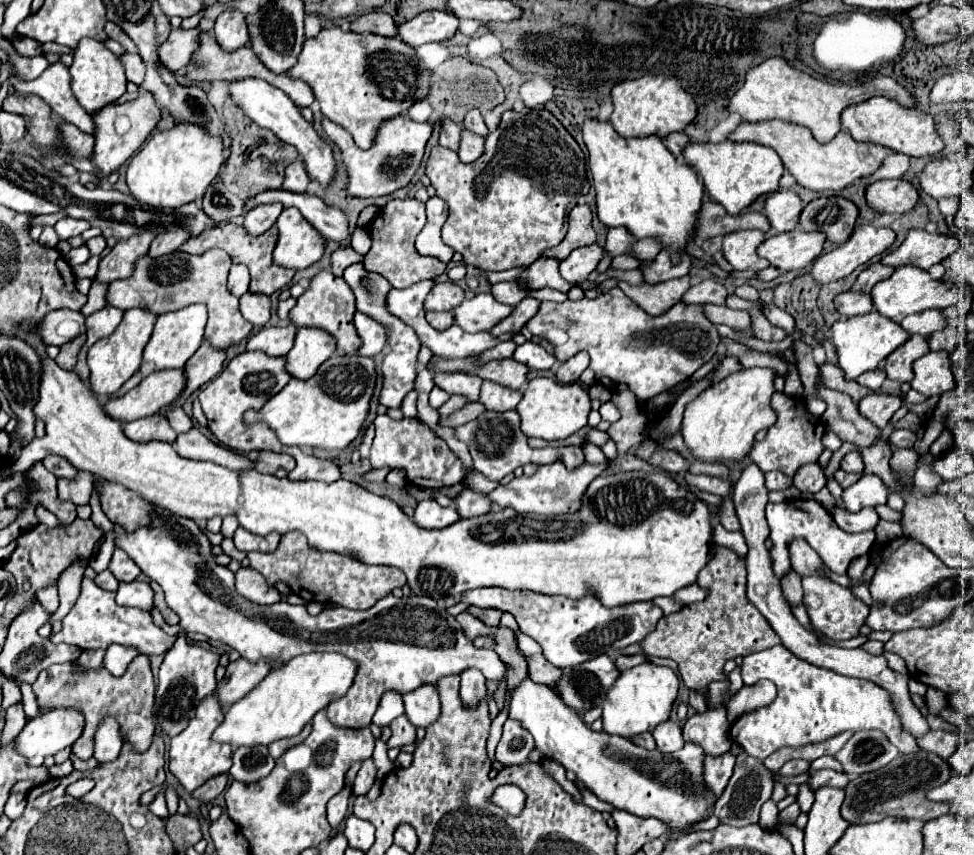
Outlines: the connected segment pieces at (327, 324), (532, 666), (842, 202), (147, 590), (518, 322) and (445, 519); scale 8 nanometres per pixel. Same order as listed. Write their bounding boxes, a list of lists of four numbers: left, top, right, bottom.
[[289,269,361,355],[527,655,563,689],[799,195,857,245],[117,581,153,611],[491,297,539,335],[413,501,459,529]]

